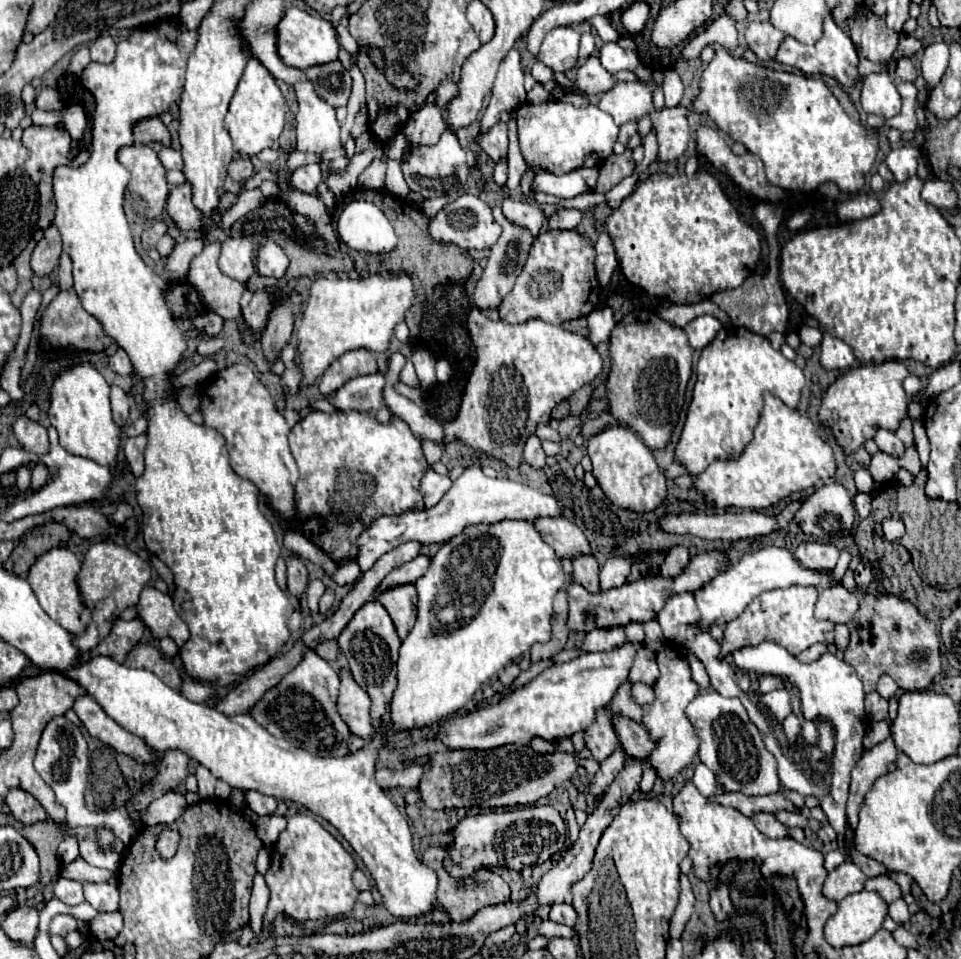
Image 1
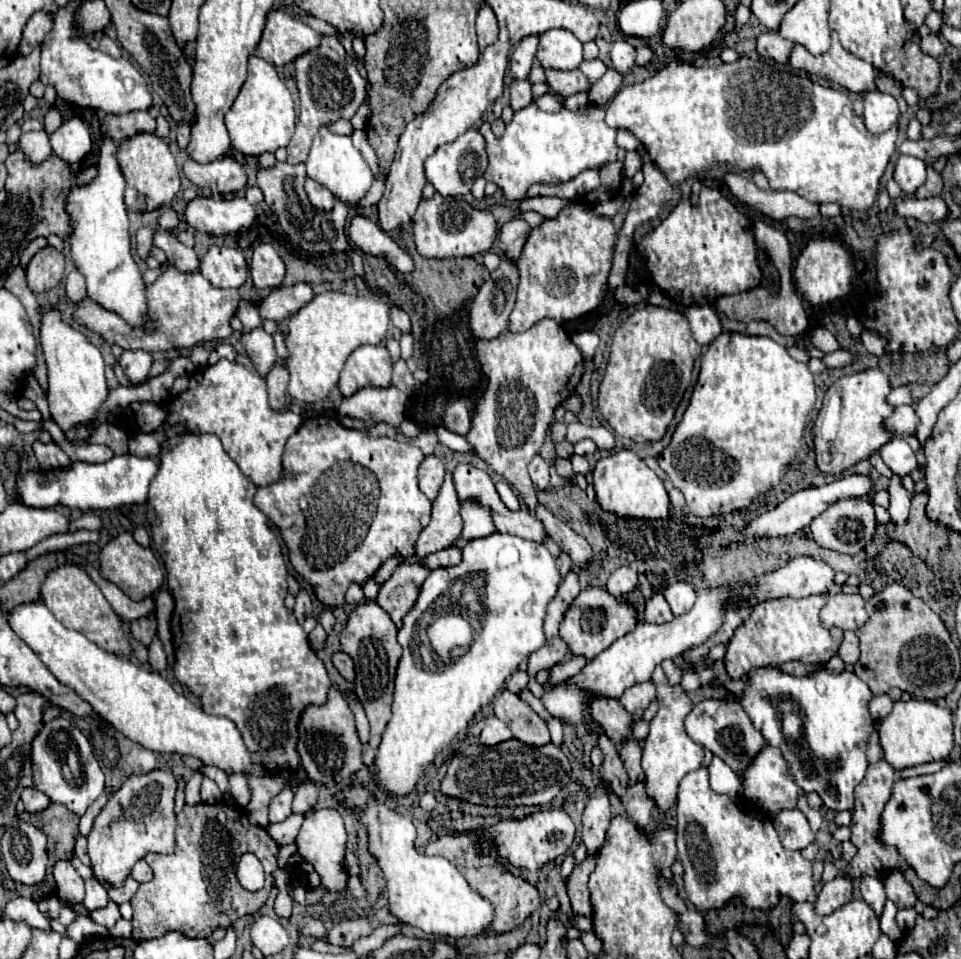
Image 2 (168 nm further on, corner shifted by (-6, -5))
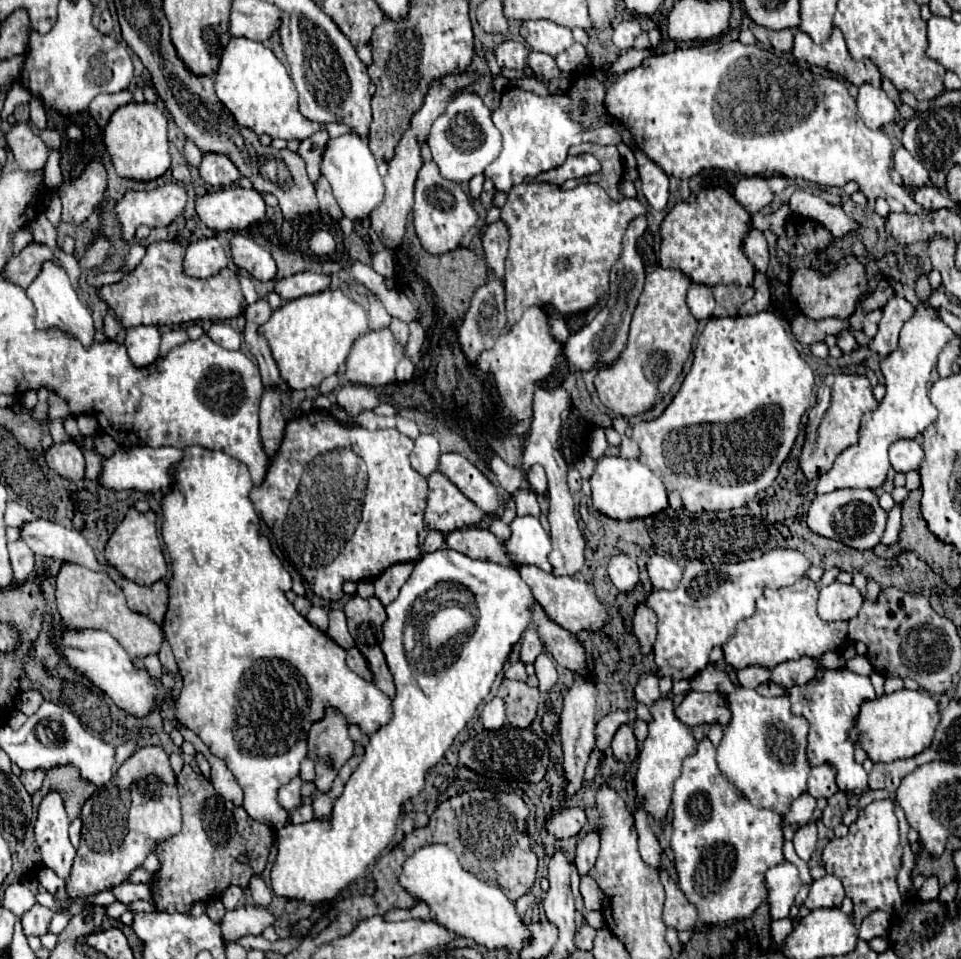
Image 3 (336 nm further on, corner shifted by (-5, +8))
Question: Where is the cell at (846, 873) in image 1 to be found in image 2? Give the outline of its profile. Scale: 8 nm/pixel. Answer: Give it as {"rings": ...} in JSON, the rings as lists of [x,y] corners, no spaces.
{"rings":[[[842,875],[828,881],[822,887],[822,895],[818,895],[818,907],[814,909],[818,915],[830,915],[838,907],[846,905],[852,899],[852,879]]]}

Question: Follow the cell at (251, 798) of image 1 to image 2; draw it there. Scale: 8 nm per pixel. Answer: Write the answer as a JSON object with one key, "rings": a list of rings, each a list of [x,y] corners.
{"rings":[[[286,787],[286,789],[282,789],[278,795],[272,797],[272,801],[270,801],[270,805],[268,805],[268,819],[270,819],[270,823],[284,821],[284,819],[292,813],[292,809],[290,809],[292,799],[294,799],[292,787]]]}

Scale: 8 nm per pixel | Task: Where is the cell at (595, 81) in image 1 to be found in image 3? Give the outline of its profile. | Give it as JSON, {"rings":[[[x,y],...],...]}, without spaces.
{"rings":[[[535,50],[529,52],[527,64],[529,64],[529,68],[531,68],[537,76],[541,76],[545,82],[555,80],[555,78],[561,74],[561,70],[557,68],[553,56],[547,56],[547,54],[541,54],[541,52],[535,52]]]}

